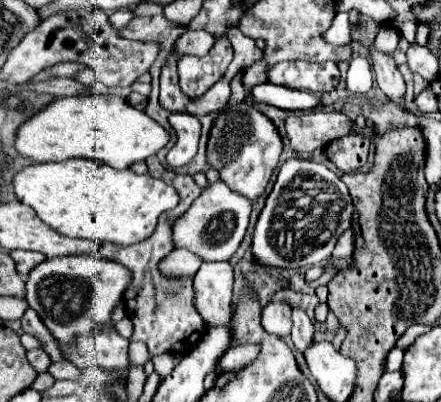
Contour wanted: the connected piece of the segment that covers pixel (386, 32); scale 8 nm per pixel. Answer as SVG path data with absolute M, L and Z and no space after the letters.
M382 27L380 33L376 35L374 47L382 53L394 53L398 47L398 33L392 27Z

